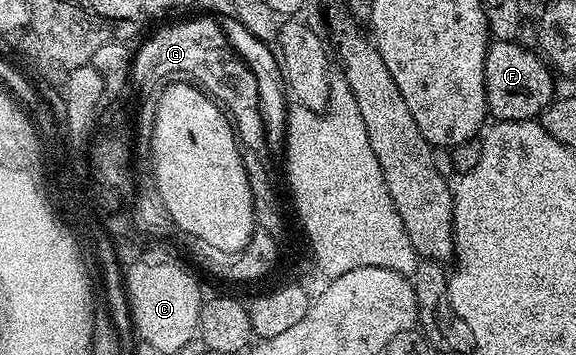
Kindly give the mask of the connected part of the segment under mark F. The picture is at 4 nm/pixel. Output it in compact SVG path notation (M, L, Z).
M510 39L494 40L485 57L485 97L490 118L495 121L538 120L556 98L552 68L542 54L522 47L522 42Z

